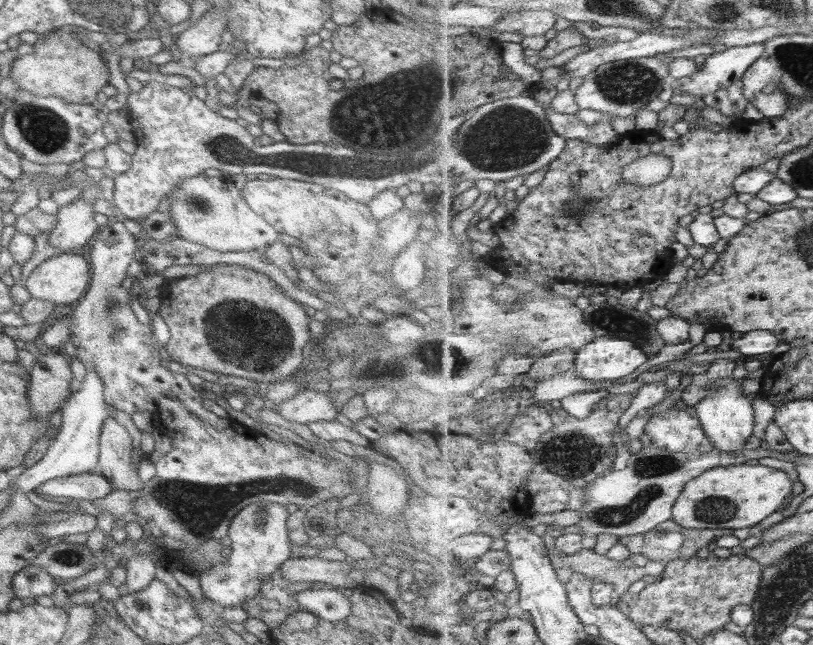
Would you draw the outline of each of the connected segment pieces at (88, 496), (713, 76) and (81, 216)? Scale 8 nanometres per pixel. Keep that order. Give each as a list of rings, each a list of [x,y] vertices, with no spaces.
[[[90,473],[53,478],[33,490],[35,493],[43,494],[39,496],[61,501],[97,500],[97,498],[107,496],[111,491],[110,484],[103,476]]]
[[[764,43],[714,52],[705,59],[705,63],[695,74],[680,79],[675,78],[672,82],[672,90],[673,92],[682,90],[699,98],[713,94],[731,86],[735,81],[741,81],[749,67],[753,66],[764,52]]]
[[[81,195],[71,203],[58,207],[55,214],[56,223],[48,234],[47,242],[59,252],[84,246],[97,230],[93,221],[95,214],[92,203],[85,203],[80,197]]]

